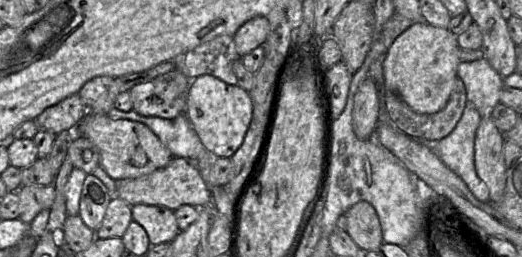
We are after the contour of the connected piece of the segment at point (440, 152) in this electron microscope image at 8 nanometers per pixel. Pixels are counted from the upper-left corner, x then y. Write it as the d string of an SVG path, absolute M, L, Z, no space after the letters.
M467 101L453 131L438 142L425 142L468 186L482 202L489 201L489 190L478 177L474 163L474 142L481 116L475 105Z

